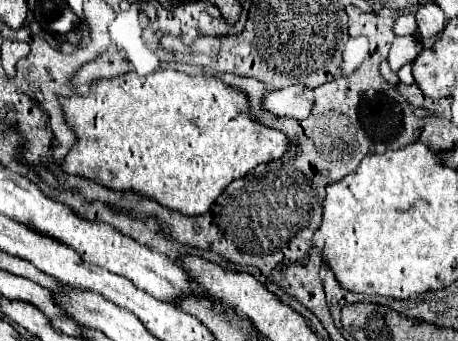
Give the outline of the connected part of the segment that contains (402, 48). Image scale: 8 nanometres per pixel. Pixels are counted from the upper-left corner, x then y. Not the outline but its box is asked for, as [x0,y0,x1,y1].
[388,37,424,69]

